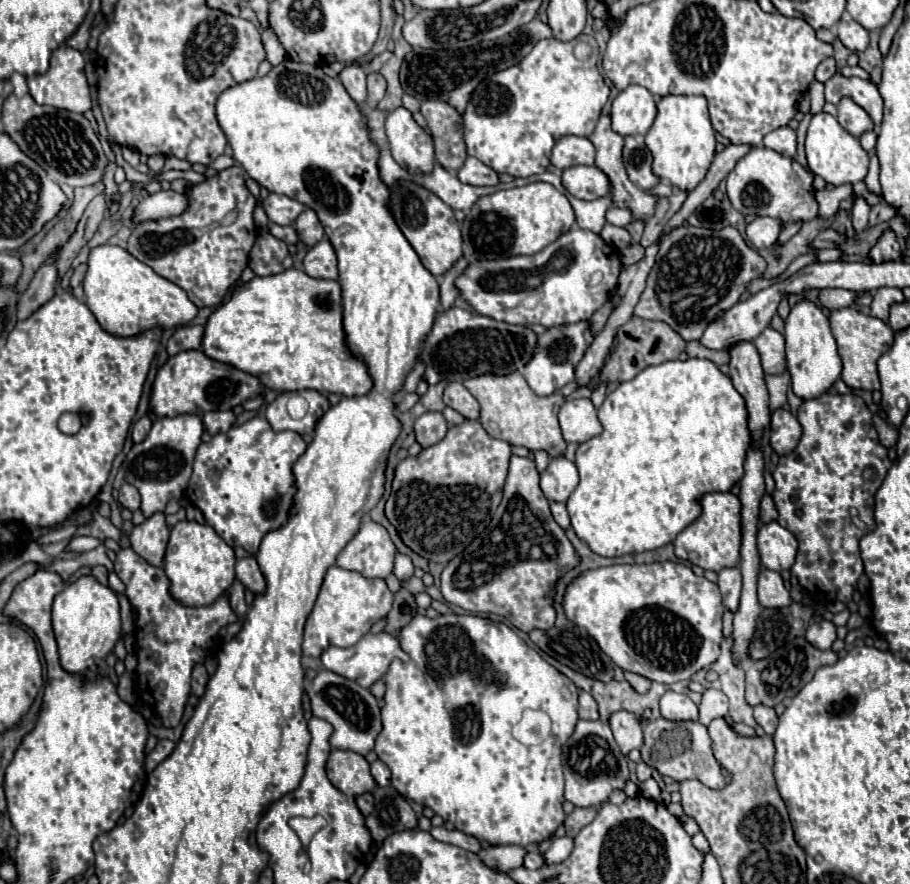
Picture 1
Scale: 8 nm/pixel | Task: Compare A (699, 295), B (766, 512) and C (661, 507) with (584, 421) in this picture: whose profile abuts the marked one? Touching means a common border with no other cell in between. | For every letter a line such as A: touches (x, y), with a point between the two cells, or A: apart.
A: apart
B: apart
C: touches (596, 434)

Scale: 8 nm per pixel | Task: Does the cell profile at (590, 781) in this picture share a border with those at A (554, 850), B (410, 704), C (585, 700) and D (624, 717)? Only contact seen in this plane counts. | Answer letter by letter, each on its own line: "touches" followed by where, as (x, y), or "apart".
A: apart
B: touches (561, 762)
C: touches (588, 719)
D: touches (615, 741)

